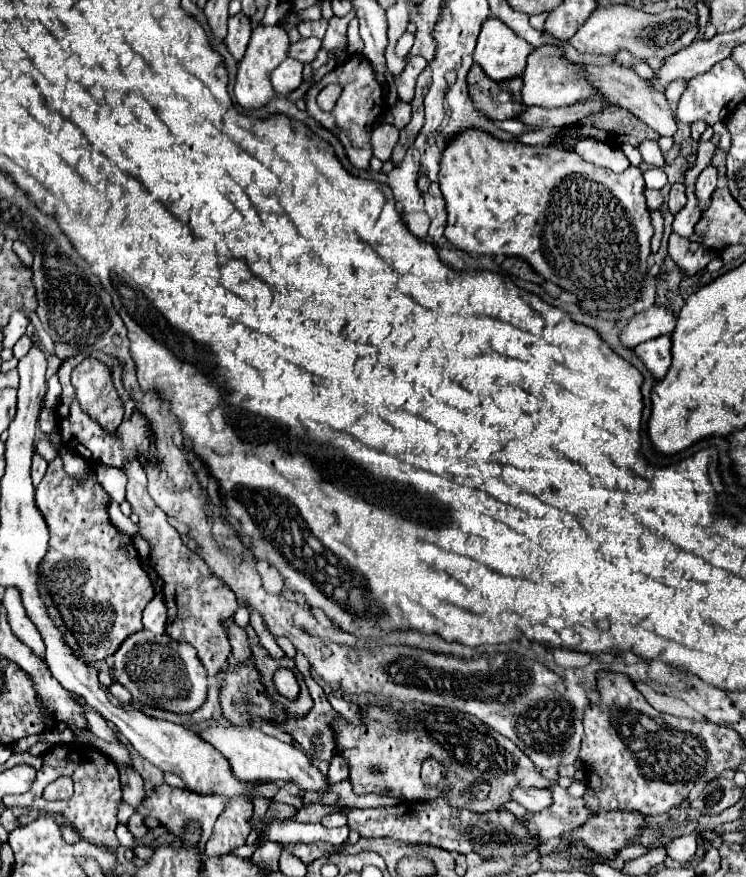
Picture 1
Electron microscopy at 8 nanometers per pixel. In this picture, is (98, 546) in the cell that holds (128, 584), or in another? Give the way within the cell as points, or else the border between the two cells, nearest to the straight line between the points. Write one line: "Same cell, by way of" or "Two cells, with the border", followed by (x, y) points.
Same cell, by way of (111, 565)

